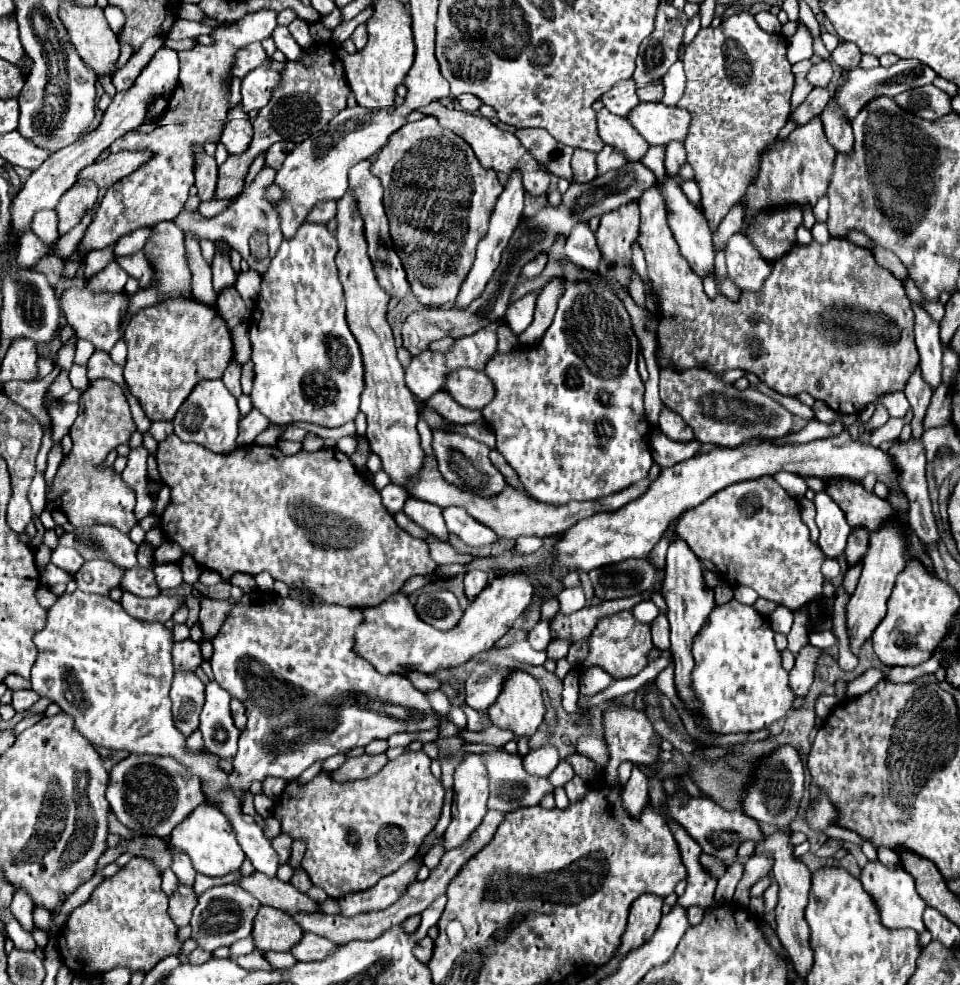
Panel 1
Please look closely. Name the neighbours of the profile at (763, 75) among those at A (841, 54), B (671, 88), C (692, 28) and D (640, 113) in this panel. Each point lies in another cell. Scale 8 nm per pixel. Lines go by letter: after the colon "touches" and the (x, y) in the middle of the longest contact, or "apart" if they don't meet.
A: apart
B: touches (685, 83)
C: touches (694, 36)
D: touches (690, 120)

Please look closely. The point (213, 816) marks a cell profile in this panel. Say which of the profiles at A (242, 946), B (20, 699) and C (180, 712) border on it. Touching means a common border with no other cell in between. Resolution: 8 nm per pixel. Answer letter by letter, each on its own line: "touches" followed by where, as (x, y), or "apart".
A: apart
B: apart
C: apart

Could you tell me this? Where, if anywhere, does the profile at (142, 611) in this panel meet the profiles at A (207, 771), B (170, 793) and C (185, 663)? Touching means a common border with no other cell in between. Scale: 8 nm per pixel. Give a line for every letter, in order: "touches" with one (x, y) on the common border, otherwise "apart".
A: touches (138, 618)
B: apart
C: apart

